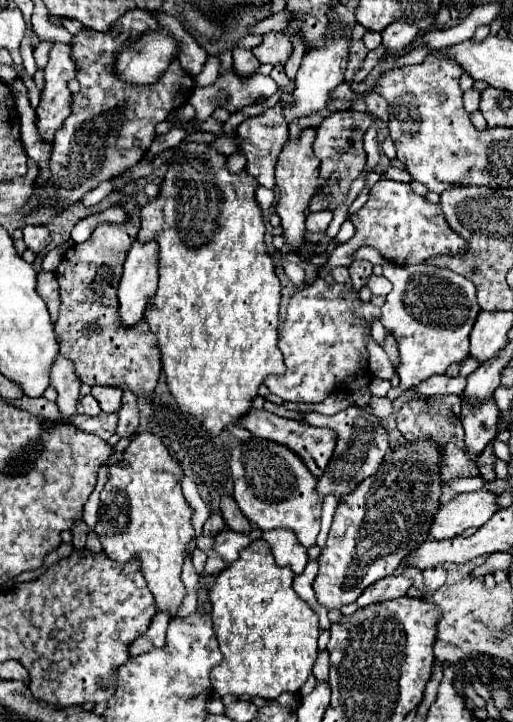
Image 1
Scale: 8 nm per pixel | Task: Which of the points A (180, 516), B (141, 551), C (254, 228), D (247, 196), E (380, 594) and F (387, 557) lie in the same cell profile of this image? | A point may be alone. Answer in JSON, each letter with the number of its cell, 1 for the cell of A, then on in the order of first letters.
{"A":1,"B":1,"C":2,"D":2,"E":3,"F":4}

